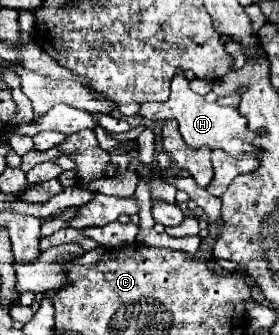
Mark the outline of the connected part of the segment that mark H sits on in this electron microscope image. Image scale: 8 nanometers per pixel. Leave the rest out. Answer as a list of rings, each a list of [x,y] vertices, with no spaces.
[[[184,70],[176,72],[172,78],[172,92],[170,98],[166,102],[152,102],[152,104],[142,104],[140,106],[140,116],[146,120],[168,120],[168,118],[176,118],[178,120],[178,128],[182,138],[186,140],[188,146],[192,148],[200,148],[200,146],[208,146],[212,150],[220,148],[232,156],[240,156],[240,154],[258,154],[258,150],[252,146],[256,132],[246,128],[246,120],[244,116],[240,116],[238,108],[232,106],[220,106],[220,104],[210,104],[204,100],[204,96],[196,94],[190,90],[188,86],[188,78],[184,74]]]

